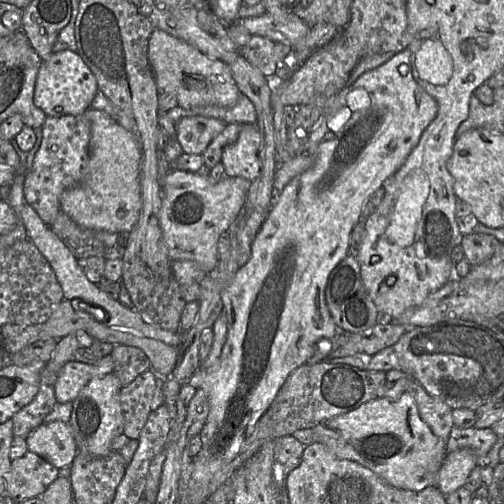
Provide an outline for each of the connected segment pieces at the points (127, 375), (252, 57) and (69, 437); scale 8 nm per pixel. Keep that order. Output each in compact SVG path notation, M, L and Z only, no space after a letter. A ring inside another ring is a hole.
M115 345L111 355L114 360L113 373L121 387L129 385L140 374L152 368L150 359L137 347Z
M252 35L247 44L240 47L242 56L253 66L258 68L266 77L277 74L280 64L274 53L275 42L259 36Z
M43 422L25 439L29 451L38 454L58 469L70 467L78 452L70 422Z

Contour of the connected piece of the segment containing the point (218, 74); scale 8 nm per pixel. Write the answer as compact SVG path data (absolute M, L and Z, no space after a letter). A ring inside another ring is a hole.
M154 28L150 35L148 59L159 94L174 93L181 108L204 105L231 107L241 95L228 64L203 54L192 44L162 29Z

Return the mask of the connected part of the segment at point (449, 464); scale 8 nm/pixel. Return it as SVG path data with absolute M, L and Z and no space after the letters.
M467 448L446 453L437 475L437 485L445 497L465 486L476 461L475 454Z

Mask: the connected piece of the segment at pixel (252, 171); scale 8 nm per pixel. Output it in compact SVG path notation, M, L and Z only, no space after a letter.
M244 123L237 140L223 149L221 162L228 177L254 181L261 172L261 132L256 123Z

